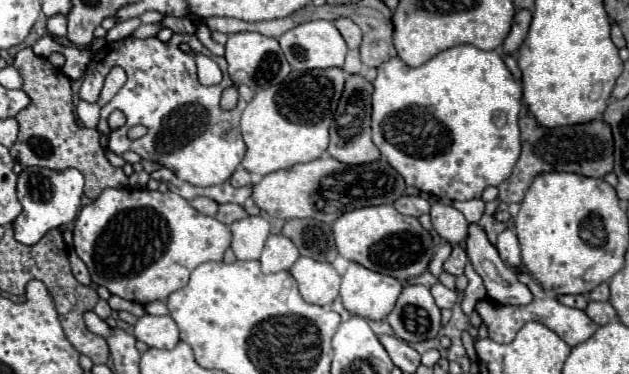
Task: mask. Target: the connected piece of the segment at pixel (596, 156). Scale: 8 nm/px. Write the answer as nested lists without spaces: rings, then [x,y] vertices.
[[[525,115],[523,119],[519,119],[519,127],[521,127],[521,155],[515,163],[511,177],[497,187],[499,201],[521,203],[531,181],[545,171],[567,171],[585,177],[605,177],[613,169],[613,137],[609,125],[605,125],[601,117],[585,125],[545,129],[535,121],[533,115]]]

